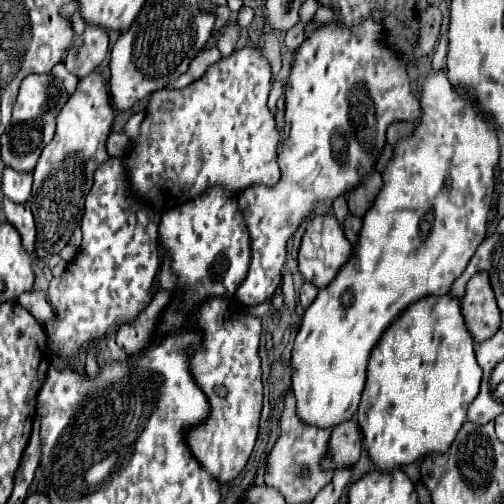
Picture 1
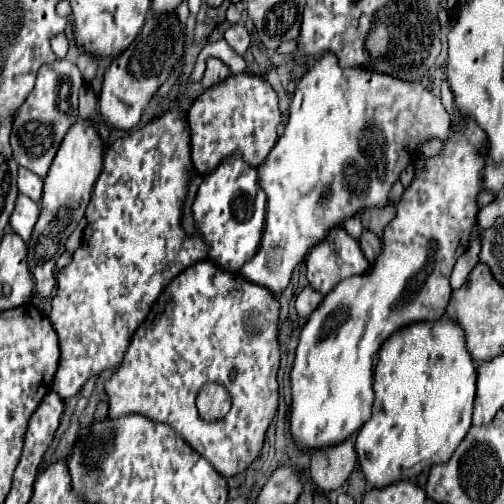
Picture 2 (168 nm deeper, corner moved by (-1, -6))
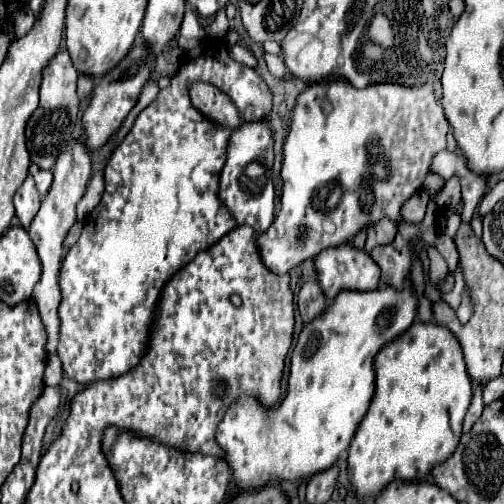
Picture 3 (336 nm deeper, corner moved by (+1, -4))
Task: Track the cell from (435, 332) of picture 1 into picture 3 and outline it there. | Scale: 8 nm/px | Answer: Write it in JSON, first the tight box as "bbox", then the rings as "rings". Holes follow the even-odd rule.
{"bbox":[348,323,472,497],"rings":[[[414,323],[404,335],[380,349],[374,359],[374,369],[376,393],[348,449],[348,477],[358,497],[374,497],[394,479],[420,481],[434,465],[448,459],[458,445],[462,421],[472,401],[472,381],[466,371],[460,343],[450,329],[438,323]]]}

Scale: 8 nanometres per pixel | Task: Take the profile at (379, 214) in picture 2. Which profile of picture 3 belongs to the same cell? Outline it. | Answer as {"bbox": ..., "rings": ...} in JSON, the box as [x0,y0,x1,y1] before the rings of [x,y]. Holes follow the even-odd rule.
{"bbox":[366,219,396,251],"rings":[[[380,219],[378,223],[374,223],[374,225],[370,225],[368,229],[366,229],[366,233],[368,233],[368,239],[366,239],[366,251],[370,251],[372,247],[376,247],[376,245],[386,245],[388,241],[392,241],[392,237],[396,235],[396,221],[392,221],[392,219]]]}

